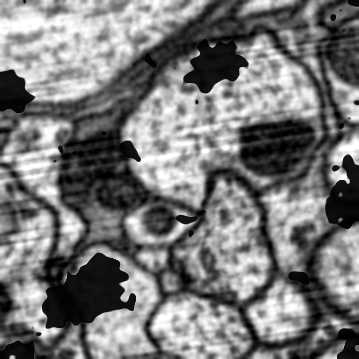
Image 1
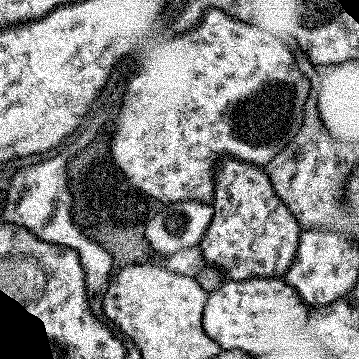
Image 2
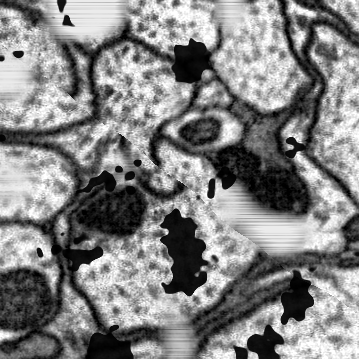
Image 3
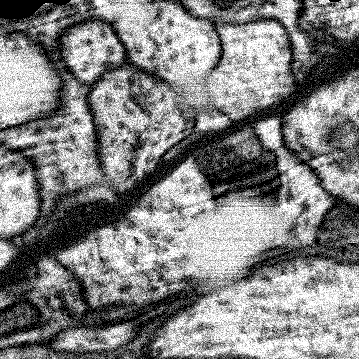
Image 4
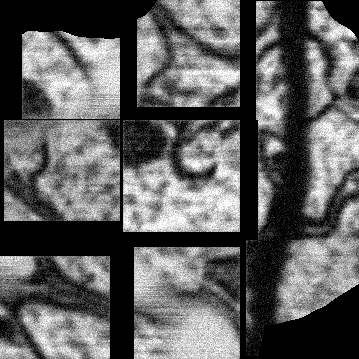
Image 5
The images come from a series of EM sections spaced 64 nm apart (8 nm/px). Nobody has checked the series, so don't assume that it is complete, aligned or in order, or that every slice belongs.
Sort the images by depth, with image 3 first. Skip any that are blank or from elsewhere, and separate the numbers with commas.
3, 5, 4, 1, 2

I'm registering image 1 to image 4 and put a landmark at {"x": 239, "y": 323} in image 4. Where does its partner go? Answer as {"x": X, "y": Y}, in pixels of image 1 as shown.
{"x": 108, "y": 23}

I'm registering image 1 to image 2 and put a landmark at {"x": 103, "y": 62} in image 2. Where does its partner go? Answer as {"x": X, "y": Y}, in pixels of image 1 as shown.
{"x": 147, "y": 43}

